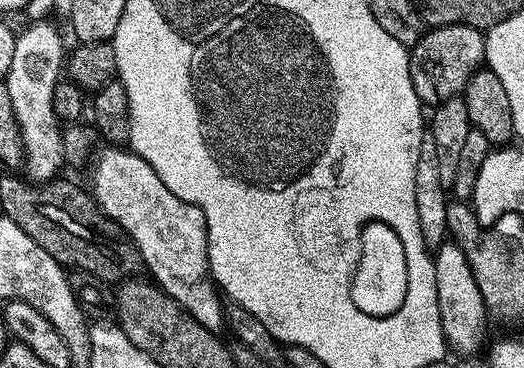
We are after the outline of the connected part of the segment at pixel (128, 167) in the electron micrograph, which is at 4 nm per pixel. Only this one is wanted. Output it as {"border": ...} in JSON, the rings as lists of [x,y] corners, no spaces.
{"border":[[[107,147],[107,150],[96,159],[95,166],[91,169],[91,187],[89,187],[89,193],[104,218],[114,221],[116,226],[125,234],[126,240],[135,246],[135,251],[139,255],[140,262],[144,266],[147,264],[148,271],[152,273],[150,276],[153,278],[154,284],[164,289],[186,313],[193,319],[197,319],[197,323],[201,323],[205,328],[212,331],[219,331],[219,328],[222,330],[225,325],[225,305],[224,302],[219,302],[219,297],[221,298],[220,290],[209,276],[207,267],[207,224],[205,223],[203,212],[197,206],[177,199],[177,195],[173,195],[173,191],[169,191],[169,187],[165,187],[165,183],[161,183],[161,179],[157,179],[157,171],[153,171],[153,167],[149,167],[149,163],[145,163],[145,159],[141,159],[134,151],[127,147]]]}

